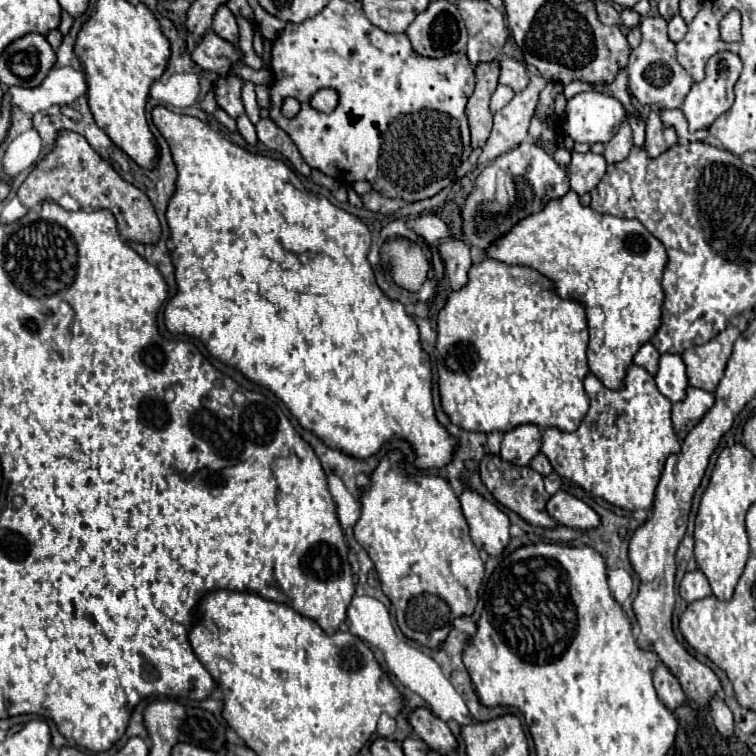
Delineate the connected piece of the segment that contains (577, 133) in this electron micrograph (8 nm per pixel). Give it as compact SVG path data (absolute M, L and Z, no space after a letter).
M587 90L587 92L579 92L573 98L567 100L567 108L565 108L565 118L557 120L557 132L561 132L563 136L573 138L575 142L587 142L587 144L595 144L595 142L609 142L611 136L617 132L619 124L625 120L625 108L621 106L619 100L615 100L613 96L605 94L605 92L597 92L597 90Z

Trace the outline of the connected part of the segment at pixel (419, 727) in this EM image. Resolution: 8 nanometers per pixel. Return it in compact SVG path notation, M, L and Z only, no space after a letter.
M419 706L409 714L409 724L413 732L435 752L439 754L449 754L451 750L457 748L457 740L451 734L449 726L435 716L431 710Z

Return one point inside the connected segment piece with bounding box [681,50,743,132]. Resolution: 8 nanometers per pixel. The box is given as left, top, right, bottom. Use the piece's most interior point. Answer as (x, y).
(707, 100)

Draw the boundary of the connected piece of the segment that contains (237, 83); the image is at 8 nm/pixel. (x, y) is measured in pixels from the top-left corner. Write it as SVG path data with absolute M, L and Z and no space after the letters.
M227 76L227 78L219 78L217 86L215 86L217 104L233 118L237 118L245 112L243 104L241 104L241 84L243 84L241 78Z

